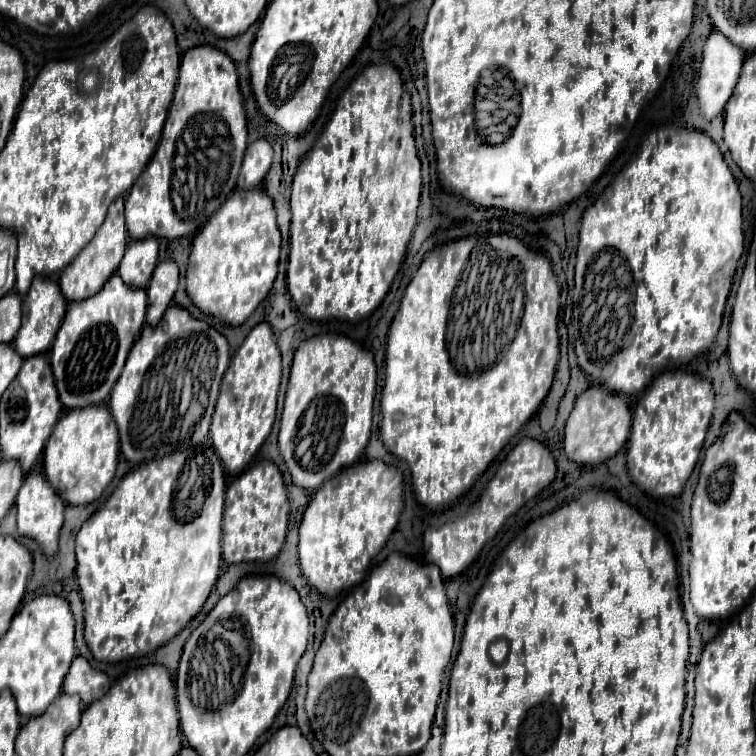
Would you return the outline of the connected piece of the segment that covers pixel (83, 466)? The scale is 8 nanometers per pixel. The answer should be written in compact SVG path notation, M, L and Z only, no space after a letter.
M88 405L88 409L68 409L56 423L48 445L44 445L44 475L50 485L70 505L96 501L112 481L118 465L118 429L106 405Z

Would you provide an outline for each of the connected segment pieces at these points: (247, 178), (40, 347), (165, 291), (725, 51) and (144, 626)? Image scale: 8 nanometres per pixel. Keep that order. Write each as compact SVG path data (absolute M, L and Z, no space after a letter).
M256 139L256 141L248 143L246 155L244 155L244 165L240 167L238 187L242 187L242 189L260 187L270 165L272 165L272 145L266 139Z
M36 277L36 281L32 281L30 291L22 299L24 321L20 325L20 333L16 335L16 341L12 343L14 349L20 351L20 355L24 359L32 357L36 353L44 353L52 347L52 341L54 341L58 327L62 323L62 317L66 313L66 305L68 305L68 301L64 301L64 295L60 293L58 283L54 283L52 279L46 279L46 277Z
M174 259L160 261L156 265L156 273L150 279L150 285L146 289L148 293L148 309L146 309L146 323L156 325L168 305L172 303L174 291L178 287L178 265Z
M712 31L706 45L704 45L704 51L702 51L702 65L700 65L700 77L698 77L698 105L700 105L700 111L704 113L706 119L712 119L716 117L718 113L722 113L724 105L728 103L734 87L736 87L736 81L738 81L738 75L740 75L740 67L746 59L746 53L732 45L732 41L728 41L728 37L724 37L720 31Z
M210 447L210 453L204 455L194 449L186 449L134 467L130 473L122 477L114 493L102 505L102 509L96 511L80 527L76 535L76 561L78 561L76 577L84 601L84 619L86 619L84 637L94 659L106 663L118 663L126 657L138 657L156 647L162 647L176 633L180 633L186 627L186 623L202 609L216 579L220 577L220 561L222 561L220 505L224 511L224 491L226 491L224 471L216 451Z

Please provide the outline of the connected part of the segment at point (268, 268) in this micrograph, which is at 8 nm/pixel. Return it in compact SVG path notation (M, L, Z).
M264 189L234 193L194 237L186 269L186 293L196 307L230 325L242 325L268 295L278 273L280 231Z

